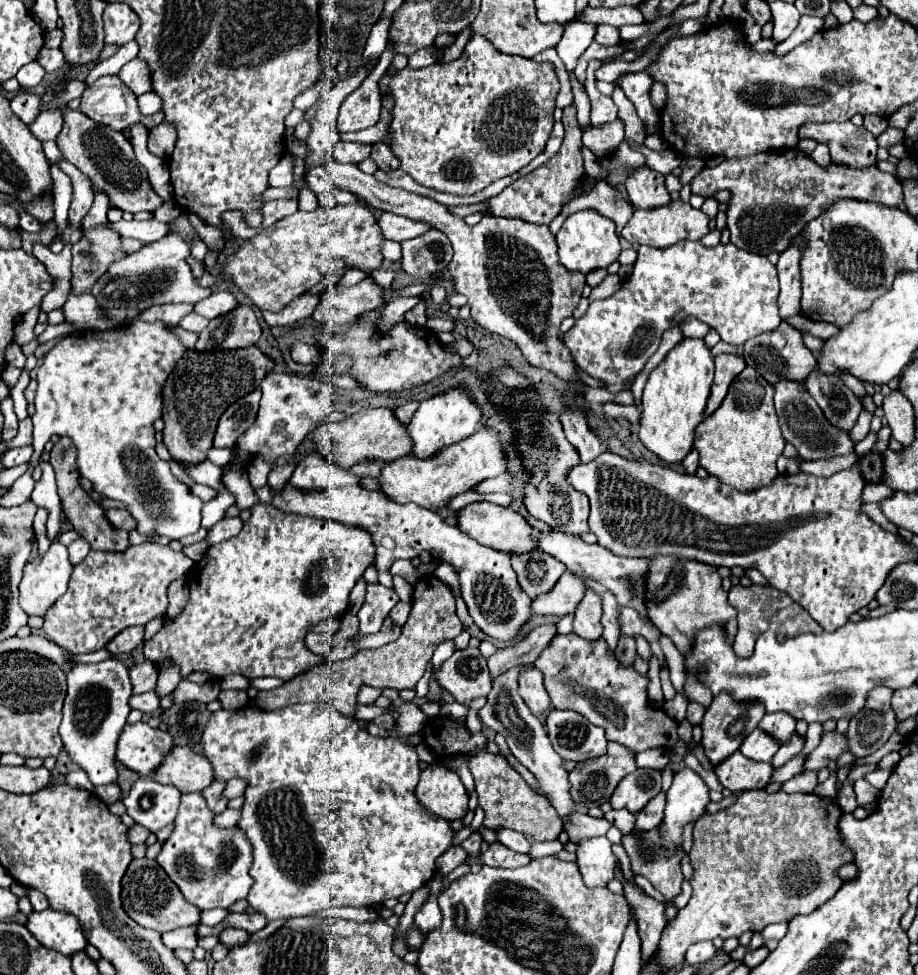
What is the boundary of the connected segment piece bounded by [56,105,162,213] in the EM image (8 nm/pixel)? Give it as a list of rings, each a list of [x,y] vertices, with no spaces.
[[[60,105],[58,109],[62,111],[62,117],[64,117],[62,131],[56,137],[58,149],[80,173],[84,173],[92,181],[94,195],[104,191],[110,199],[110,207],[128,211],[128,213],[138,213],[138,211],[152,213],[162,205],[162,199],[154,193],[148,179],[146,177],[140,179],[142,165],[134,157],[132,145],[128,145],[128,141],[124,139],[120,131],[108,125],[100,125],[92,121],[90,117],[86,117],[84,113],[68,109],[68,105]]]

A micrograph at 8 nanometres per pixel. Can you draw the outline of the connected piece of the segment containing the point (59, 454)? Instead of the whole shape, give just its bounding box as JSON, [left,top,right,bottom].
[50,437,130,551]

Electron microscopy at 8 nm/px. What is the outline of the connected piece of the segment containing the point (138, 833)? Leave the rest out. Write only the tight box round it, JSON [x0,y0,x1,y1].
[126,825,150,843]

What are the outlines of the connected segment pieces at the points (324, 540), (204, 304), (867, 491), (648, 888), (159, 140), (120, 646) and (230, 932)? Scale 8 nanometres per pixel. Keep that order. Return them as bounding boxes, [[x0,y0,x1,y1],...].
[[144,503,376,681],[194,291,240,319],[862,483,896,503],[635,875,665,903],[148,121,176,159],[106,626,144,655],[219,927,250,949]]

